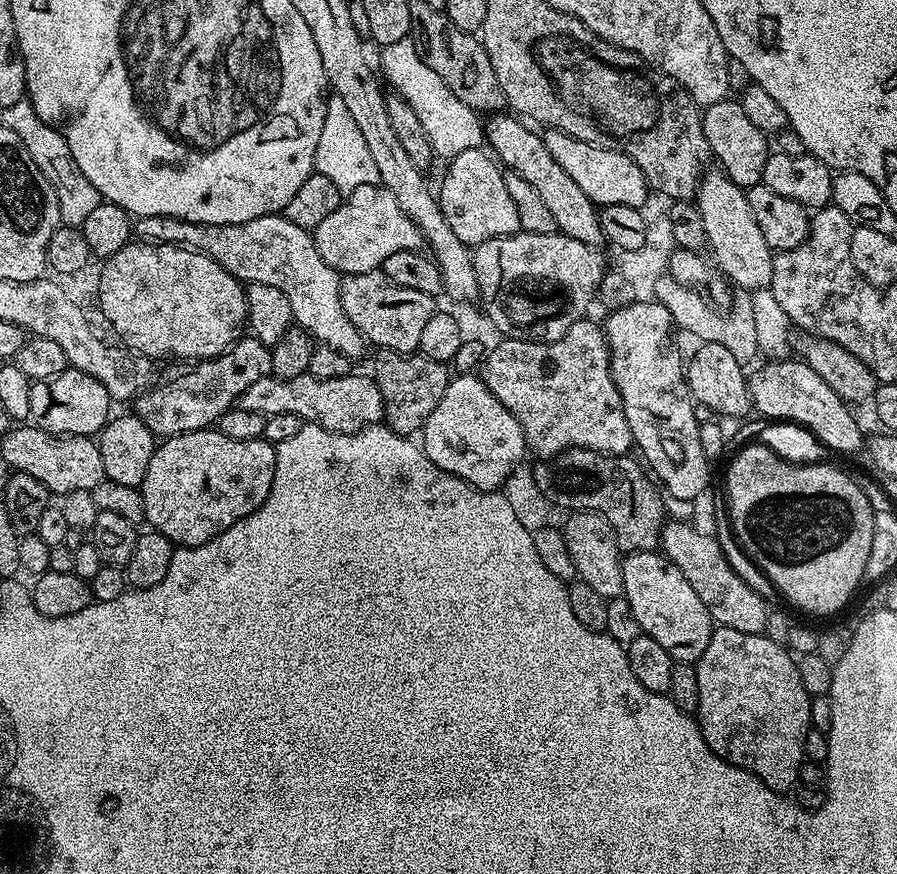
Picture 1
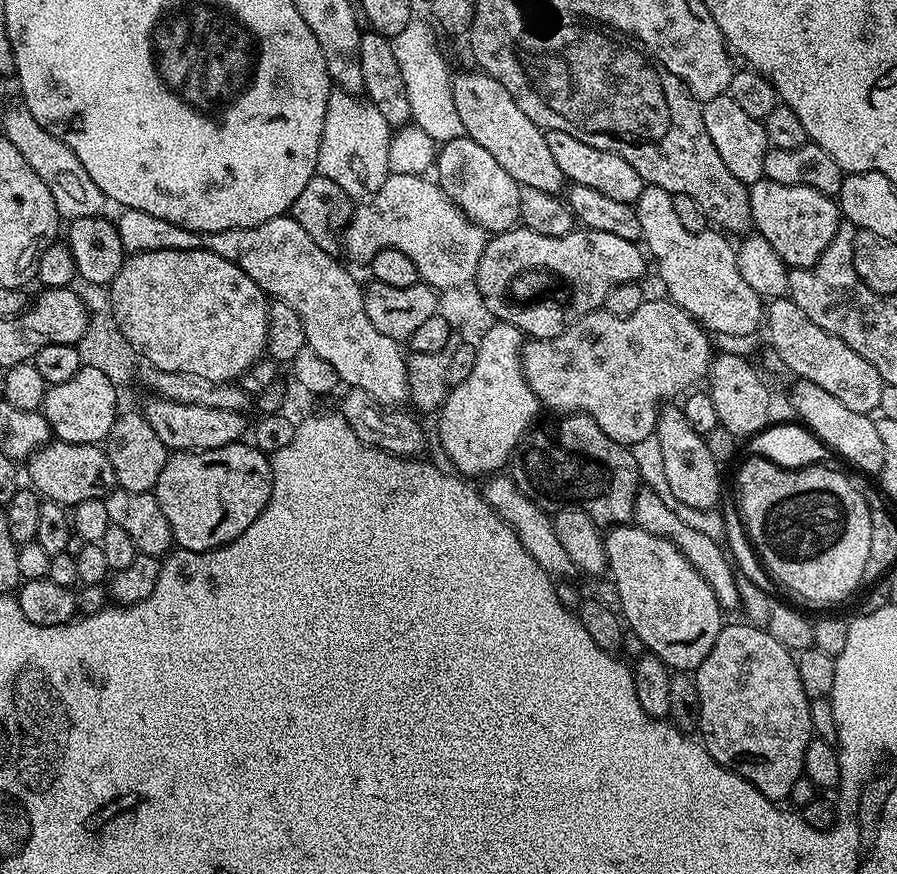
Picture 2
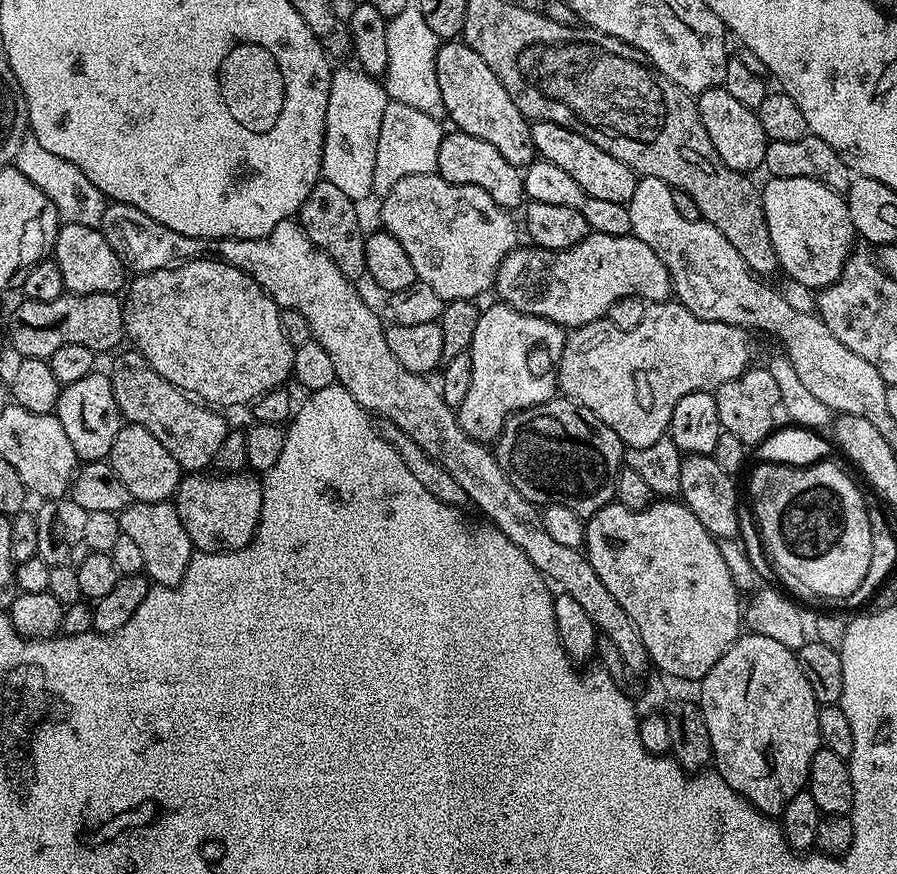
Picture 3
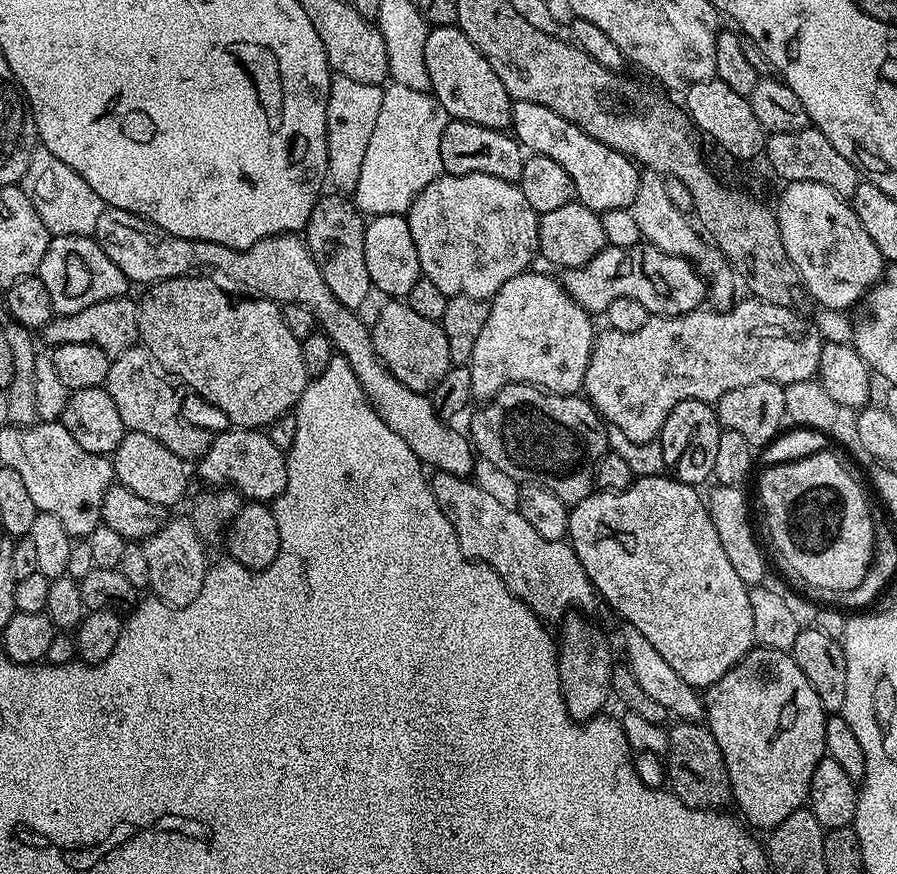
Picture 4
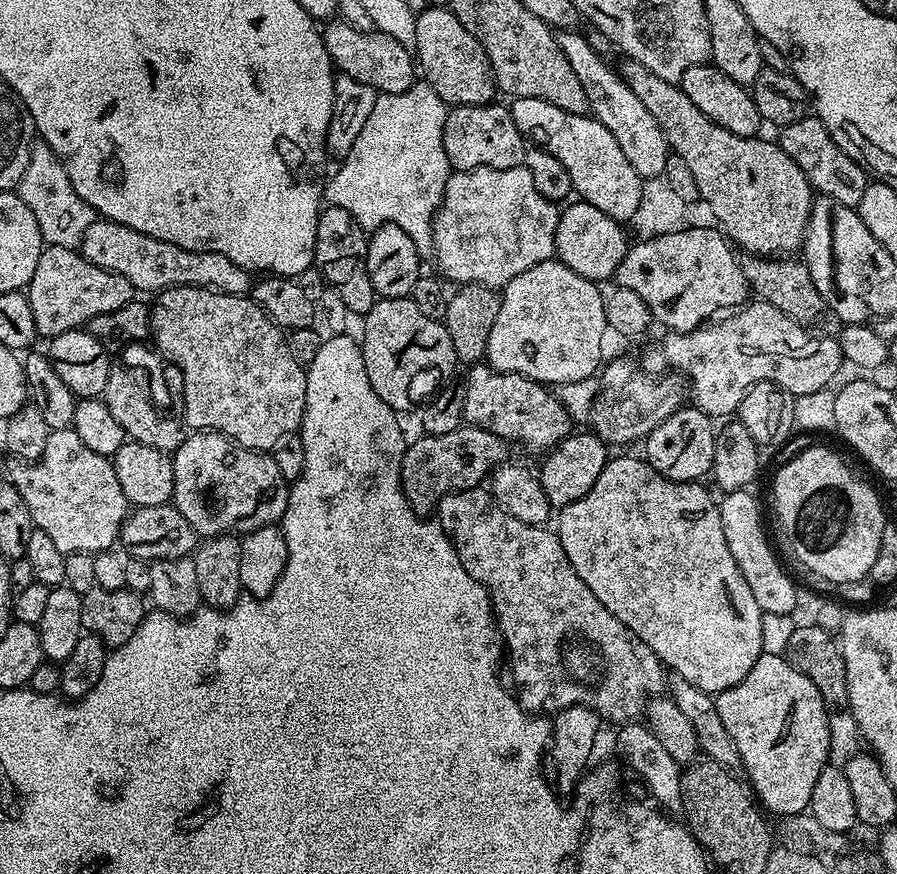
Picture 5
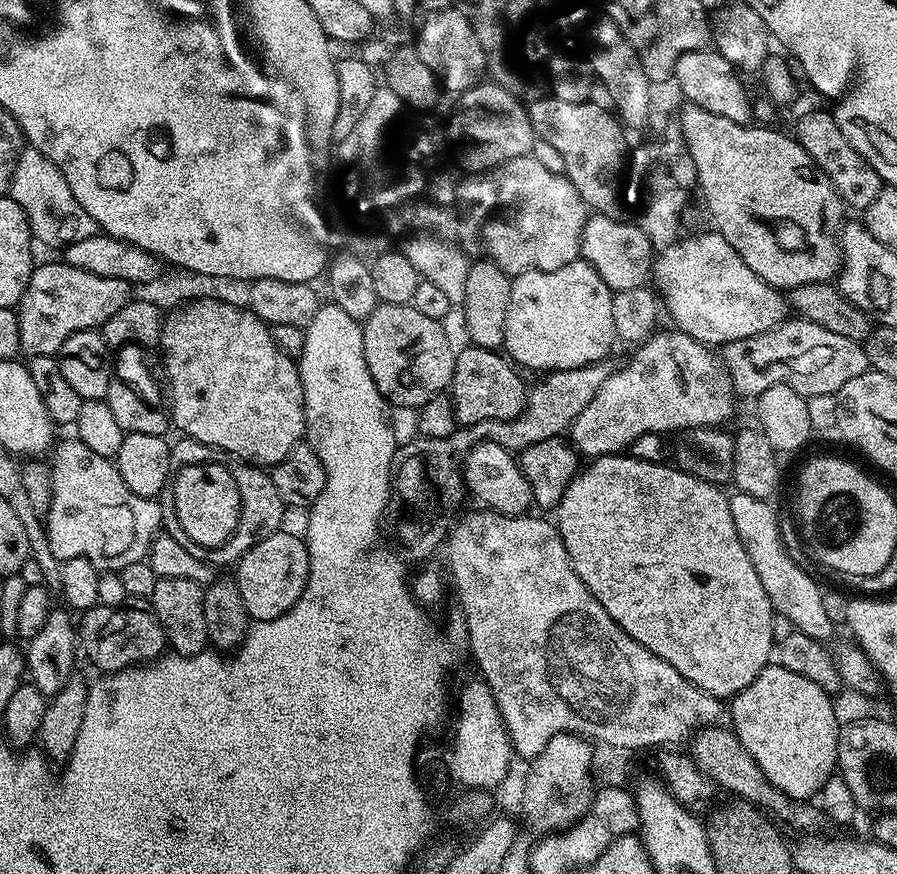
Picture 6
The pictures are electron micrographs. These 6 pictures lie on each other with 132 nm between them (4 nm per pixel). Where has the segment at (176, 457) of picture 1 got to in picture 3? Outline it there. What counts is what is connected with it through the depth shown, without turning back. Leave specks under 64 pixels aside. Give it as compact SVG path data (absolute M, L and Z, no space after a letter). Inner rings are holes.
M244 470L208 475L188 474L181 479L174 497L178 518L182 518L186 534L190 534L193 549L201 552L237 552L251 542L260 521L264 501L261 481Z

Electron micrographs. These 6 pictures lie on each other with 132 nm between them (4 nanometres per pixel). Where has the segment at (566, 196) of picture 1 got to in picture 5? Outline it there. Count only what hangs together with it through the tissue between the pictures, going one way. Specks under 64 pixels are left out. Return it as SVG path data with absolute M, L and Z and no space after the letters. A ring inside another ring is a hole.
M451 7L428 8L417 15L414 56L423 79L446 105L478 106L497 99L496 75L486 58L486 50L482 50L478 38L458 22Z

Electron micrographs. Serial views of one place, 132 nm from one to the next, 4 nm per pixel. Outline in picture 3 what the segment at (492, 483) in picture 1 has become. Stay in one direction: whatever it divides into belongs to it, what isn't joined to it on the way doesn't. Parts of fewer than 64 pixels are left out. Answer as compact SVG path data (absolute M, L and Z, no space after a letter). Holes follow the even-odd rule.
M495 303L480 312L470 347L470 391L455 409L456 420L464 433L481 442L495 441L512 413L544 404L557 395L556 366L566 339L561 325L519 312L509 304Z

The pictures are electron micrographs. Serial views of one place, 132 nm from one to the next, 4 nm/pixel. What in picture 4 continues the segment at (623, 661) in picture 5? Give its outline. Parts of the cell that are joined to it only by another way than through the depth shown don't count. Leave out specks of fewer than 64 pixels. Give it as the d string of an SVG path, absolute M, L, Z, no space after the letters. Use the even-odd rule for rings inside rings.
M433 471L430 476L432 493L454 534L458 538L458 546L462 550L465 560L471 560L477 564L485 564L493 568L506 582L506 586L514 595L527 604L530 611L545 622L559 621L565 613L584 608L592 608L598 604L598 596L594 591L590 578L578 558L574 554L571 543L564 540L547 540L520 517L515 507L507 508L492 492L487 492L480 484L475 484L475 479Z

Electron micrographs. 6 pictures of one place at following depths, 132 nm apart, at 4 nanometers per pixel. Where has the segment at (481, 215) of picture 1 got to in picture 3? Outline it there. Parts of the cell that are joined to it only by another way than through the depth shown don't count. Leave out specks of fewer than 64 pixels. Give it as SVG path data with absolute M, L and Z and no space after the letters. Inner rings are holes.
M459 130L444 134L438 147L435 171L451 184L469 184L486 190L486 194L490 194L490 198L494 198L494 202L498 202L505 210L516 210L516 207L519 209L525 203L521 169L510 166L510 162L506 162L506 158L502 158L502 154L498 154L498 150L490 146L490 142L482 142L482 138L474 138Z

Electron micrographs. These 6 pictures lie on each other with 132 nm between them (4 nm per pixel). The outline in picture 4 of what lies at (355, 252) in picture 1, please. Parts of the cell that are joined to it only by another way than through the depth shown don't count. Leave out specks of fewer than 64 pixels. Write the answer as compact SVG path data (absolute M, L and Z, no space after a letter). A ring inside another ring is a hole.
M441 174L414 198L406 211L410 235L418 249L418 262L423 279L434 282L438 290L448 297L466 295L470 298L491 301L496 291L510 278L529 271L532 255L538 252L538 226L540 217L526 202L519 183L494 178L490 174Z

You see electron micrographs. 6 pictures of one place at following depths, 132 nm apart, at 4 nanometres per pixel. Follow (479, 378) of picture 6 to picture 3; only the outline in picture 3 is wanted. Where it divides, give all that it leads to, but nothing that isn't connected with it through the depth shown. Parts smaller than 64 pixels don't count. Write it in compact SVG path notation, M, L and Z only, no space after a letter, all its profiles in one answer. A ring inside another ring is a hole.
M553 398L544 404L535 404L529 408L523 408L512 413L504 424L504 429L500 431L498 439L494 444L496 461L502 466L502 470L506 474L506 478L510 478L510 482L514 486L514 490L518 490L518 494L522 494L522 498L526 498L531 504L543 506L545 504L565 504L570 506L570 510L574 510L582 517L593 516L598 510L602 510L606 505L616 500L616 480L620 477L620 469L625 463L626 445L620 441L618 434L614 434L614 430L610 430L610 426L606 426L602 422L602 418L598 418L598 414L594 414L590 410L586 410L586 406L576 403L575 400L567 398Z

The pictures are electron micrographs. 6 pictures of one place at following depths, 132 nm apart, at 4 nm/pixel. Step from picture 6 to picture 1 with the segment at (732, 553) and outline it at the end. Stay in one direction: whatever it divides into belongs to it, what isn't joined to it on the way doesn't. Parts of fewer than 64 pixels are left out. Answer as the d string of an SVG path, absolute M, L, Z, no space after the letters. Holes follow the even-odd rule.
M659 551L629 552L622 560L623 603L628 603L632 616L641 633L654 642L659 642L662 650L670 654L673 661L681 664L695 665L700 655L706 650L714 631L714 621L702 606L702 598L694 594L690 582Z

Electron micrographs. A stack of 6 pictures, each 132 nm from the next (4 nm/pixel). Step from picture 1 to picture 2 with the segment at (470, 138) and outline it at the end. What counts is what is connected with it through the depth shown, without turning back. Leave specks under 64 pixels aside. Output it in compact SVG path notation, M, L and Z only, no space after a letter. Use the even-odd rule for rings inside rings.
M414 18L406 30L402 30L402 34L395 36L392 45L398 66L402 69L402 82L406 82L406 98L410 98L414 106L415 123L424 129L430 139L443 142L464 135L464 127L454 106L452 76L448 72L448 64L444 61L435 38L431 36L433 25L425 20Z

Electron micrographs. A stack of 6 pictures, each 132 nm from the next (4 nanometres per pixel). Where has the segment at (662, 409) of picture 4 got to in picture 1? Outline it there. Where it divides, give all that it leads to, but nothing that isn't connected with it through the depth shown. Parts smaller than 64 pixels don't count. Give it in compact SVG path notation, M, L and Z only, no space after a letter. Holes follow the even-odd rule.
M591 318L574 322L574 326L554 342L543 344L537 340L505 338L485 355L482 379L490 394L518 418L527 451L531 455L533 452L536 458L554 458L568 448L589 448L603 452L605 456L623 456L633 447L626 410L608 368L608 337L604 335L603 327Z

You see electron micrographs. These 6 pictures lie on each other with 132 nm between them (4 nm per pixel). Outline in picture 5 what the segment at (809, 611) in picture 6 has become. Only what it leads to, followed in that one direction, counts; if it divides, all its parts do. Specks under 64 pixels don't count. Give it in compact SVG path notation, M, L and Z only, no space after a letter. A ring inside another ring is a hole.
M748 490L726 492L719 501L726 546L730 546L730 554L734 554L734 562L738 562L738 570L742 570L742 578L746 578L746 586L750 586L750 591L754 593L760 611L793 615L798 585L784 573L784 568L764 533L764 516L760 513L760 504L750 493Z

